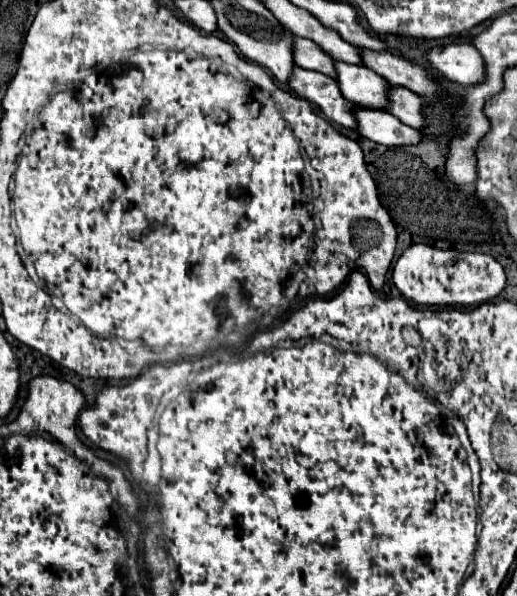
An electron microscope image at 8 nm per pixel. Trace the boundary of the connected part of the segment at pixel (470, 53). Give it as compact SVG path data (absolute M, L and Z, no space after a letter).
M453 43L445 47L435 47L427 53L427 61L449 81L461 83L465 87L483 81L483 57L469 43Z

